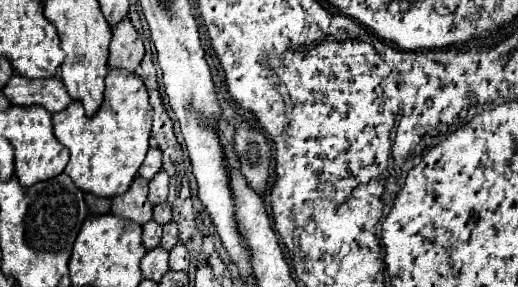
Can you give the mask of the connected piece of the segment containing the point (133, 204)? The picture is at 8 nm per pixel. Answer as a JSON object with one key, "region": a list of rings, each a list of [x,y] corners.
{"region":[[[136,176],[128,192],[112,198],[112,214],[120,218],[146,224],[152,218],[152,204],[148,202],[148,180]]]}

